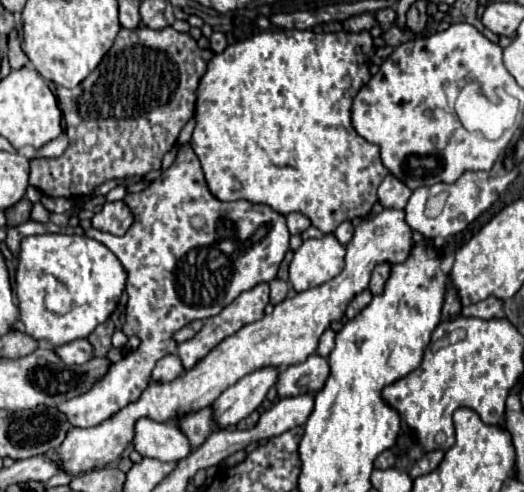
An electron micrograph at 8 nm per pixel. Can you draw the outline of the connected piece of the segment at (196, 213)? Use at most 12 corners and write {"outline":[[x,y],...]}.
{"outline":[[191,144],[95,228],[129,274],[141,346],[59,406],[99,426],[149,386],[171,336],[271,282],[285,216],[217,200]]}

